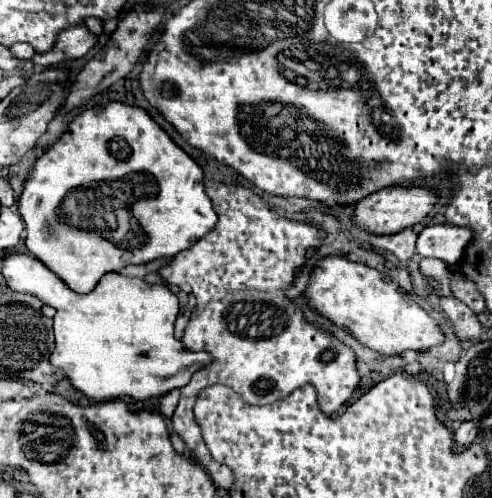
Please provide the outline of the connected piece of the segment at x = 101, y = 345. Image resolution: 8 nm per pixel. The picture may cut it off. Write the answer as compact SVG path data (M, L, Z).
M32 254L4 256L2 274L10 290L32 294L42 304L56 308L56 348L50 364L64 370L72 386L90 400L104 402L126 394L134 400L162 396L184 386L198 368L210 364L206 352L190 352L174 338L178 298L168 286L108 272L92 292L82 296L66 288L64 280Z

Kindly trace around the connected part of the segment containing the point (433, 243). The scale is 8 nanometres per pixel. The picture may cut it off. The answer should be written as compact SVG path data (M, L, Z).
M434 224L434 226L426 226L418 234L416 252L420 256L440 258L444 262L450 262L450 266L454 266L460 262L468 240L470 240L470 230L462 226Z

